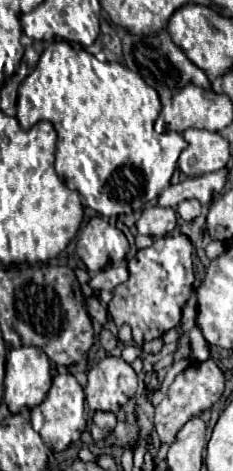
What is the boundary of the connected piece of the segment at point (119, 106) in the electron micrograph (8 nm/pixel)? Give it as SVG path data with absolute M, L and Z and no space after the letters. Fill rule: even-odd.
M55 41L43 51L37 69L21 83L17 99L17 119L23 129L29 129L37 121L53 123L59 135L55 153L55 171L59 179L69 189L79 191L87 205L105 217L139 213L155 201L165 187L169 187L177 159L187 147L187 141L177 131L165 131L161 135L153 131L153 123L160 111L157 91L137 73L121 63L101 62L85 49L75 49L65 41Z

